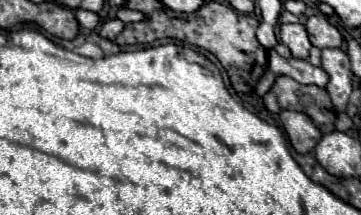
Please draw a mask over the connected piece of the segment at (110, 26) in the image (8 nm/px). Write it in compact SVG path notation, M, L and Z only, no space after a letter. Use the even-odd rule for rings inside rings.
M112 19L112 21L106 21L106 23L100 27L100 37L114 41L114 39L116 39L116 35L118 35L122 29L124 29L124 23L122 23L120 19Z

